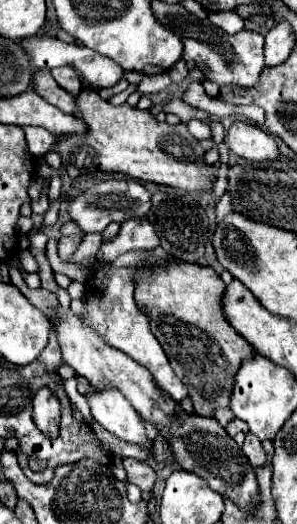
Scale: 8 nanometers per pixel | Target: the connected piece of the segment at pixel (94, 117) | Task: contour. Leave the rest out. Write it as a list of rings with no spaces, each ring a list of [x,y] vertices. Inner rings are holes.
[[[83,87],[75,97],[75,113],[87,129],[83,135],[57,137],[51,151],[61,155],[63,167],[69,177],[79,177],[85,173],[105,171],[105,173],[123,173],[141,181],[153,181],[159,185],[169,185],[175,189],[201,191],[213,185],[217,177],[213,169],[203,161],[203,147],[191,137],[185,123],[167,125],[159,123],[149,109],[141,111],[129,103],[113,105],[103,101],[93,87]]]

